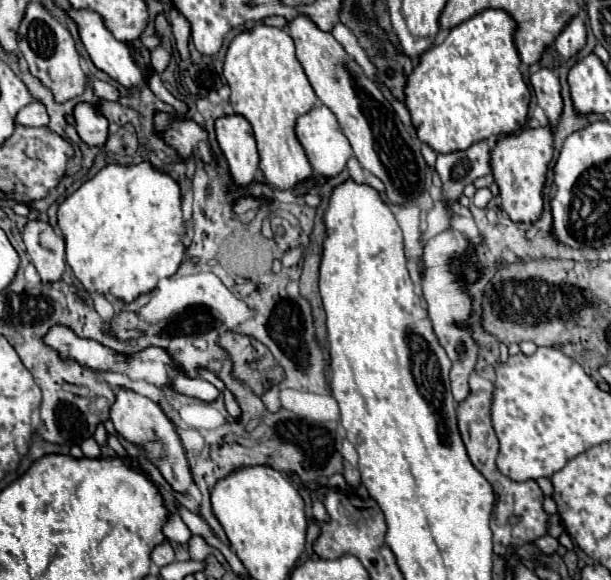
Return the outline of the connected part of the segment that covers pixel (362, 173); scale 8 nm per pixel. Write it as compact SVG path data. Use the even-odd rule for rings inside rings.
M355 155L349 159L347 169L349 169L351 177L353 177L357 183L369 183L369 185L371 185L371 187L375 187L379 193L383 193L383 195L385 195L385 185L383 185L375 175L367 173L367 171L359 165L359 161L357 161L357 157L355 157Z

